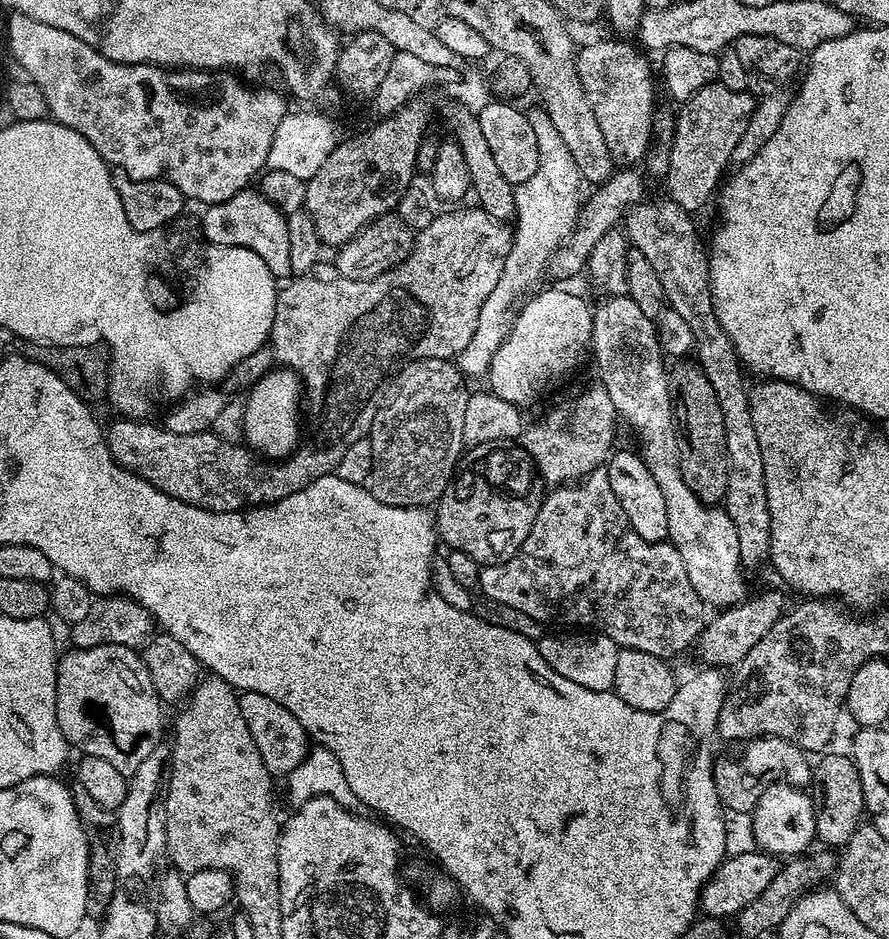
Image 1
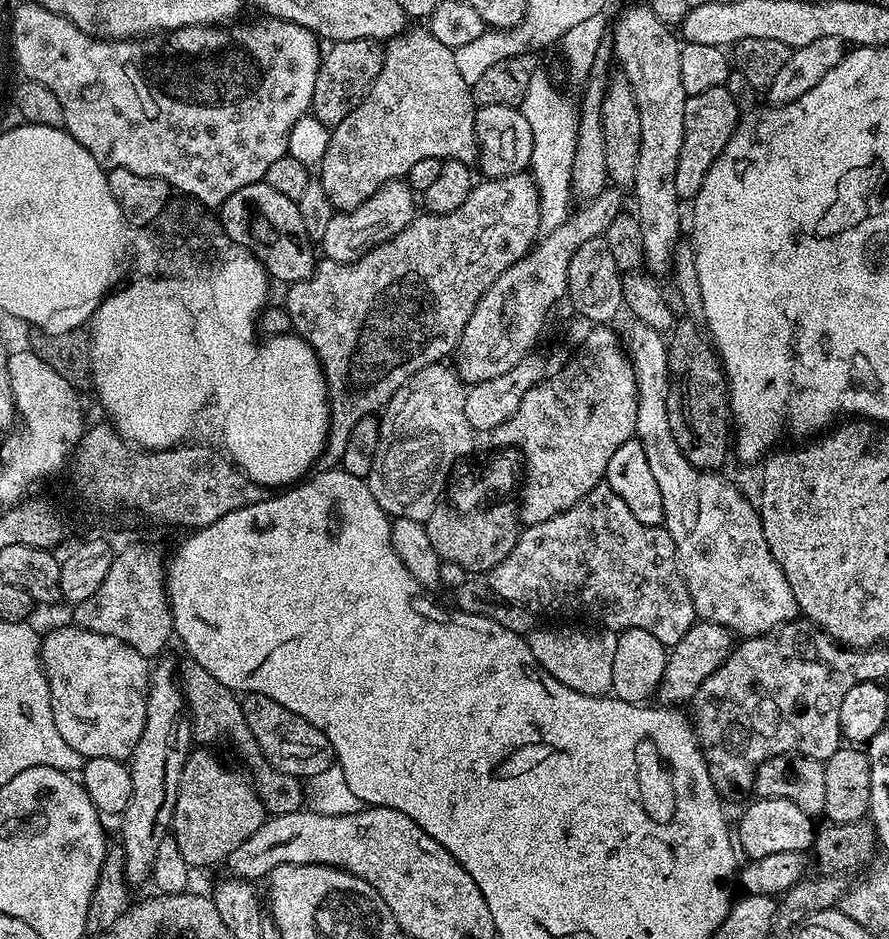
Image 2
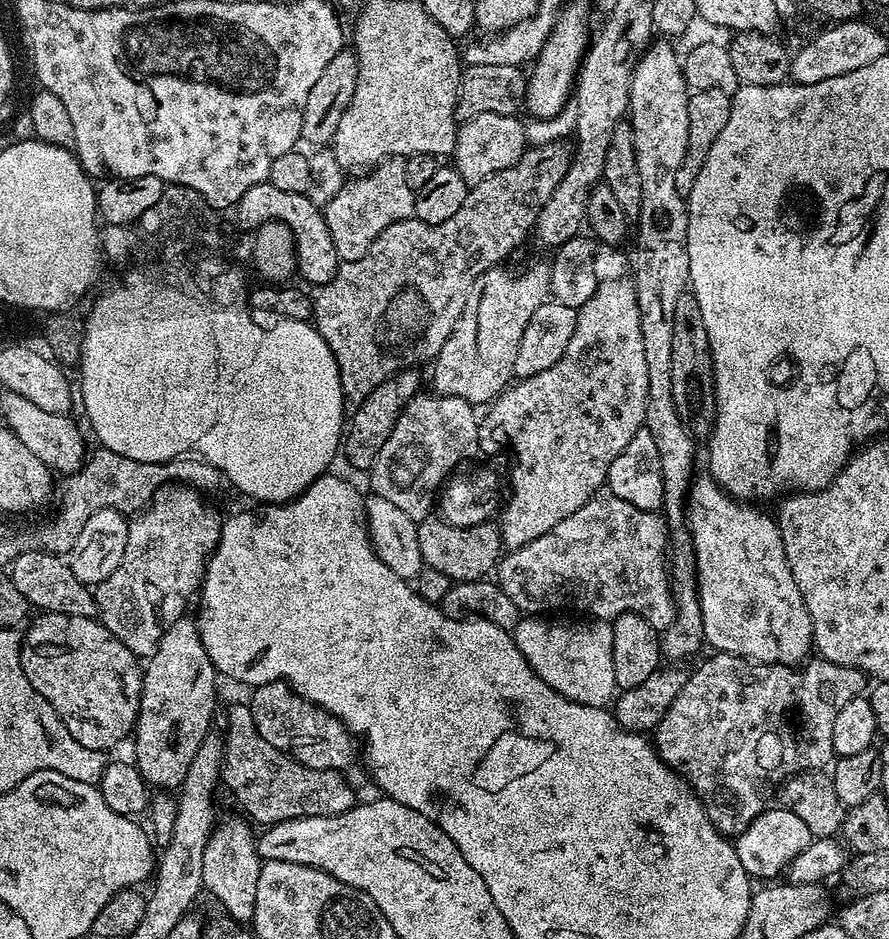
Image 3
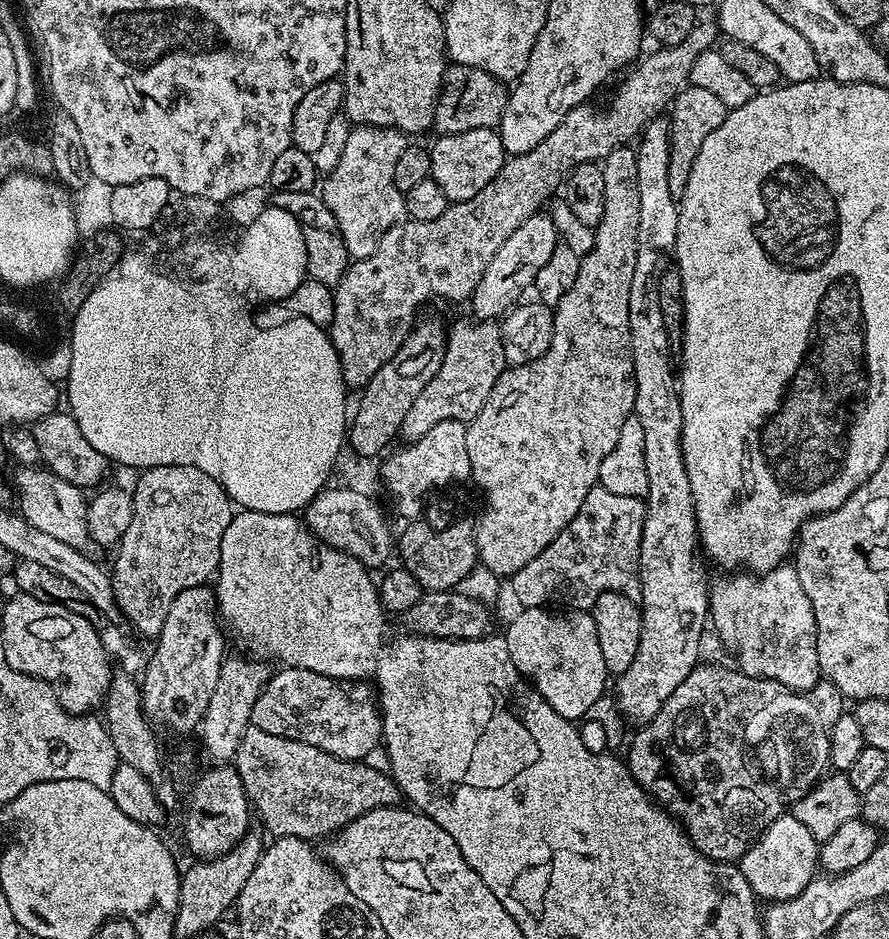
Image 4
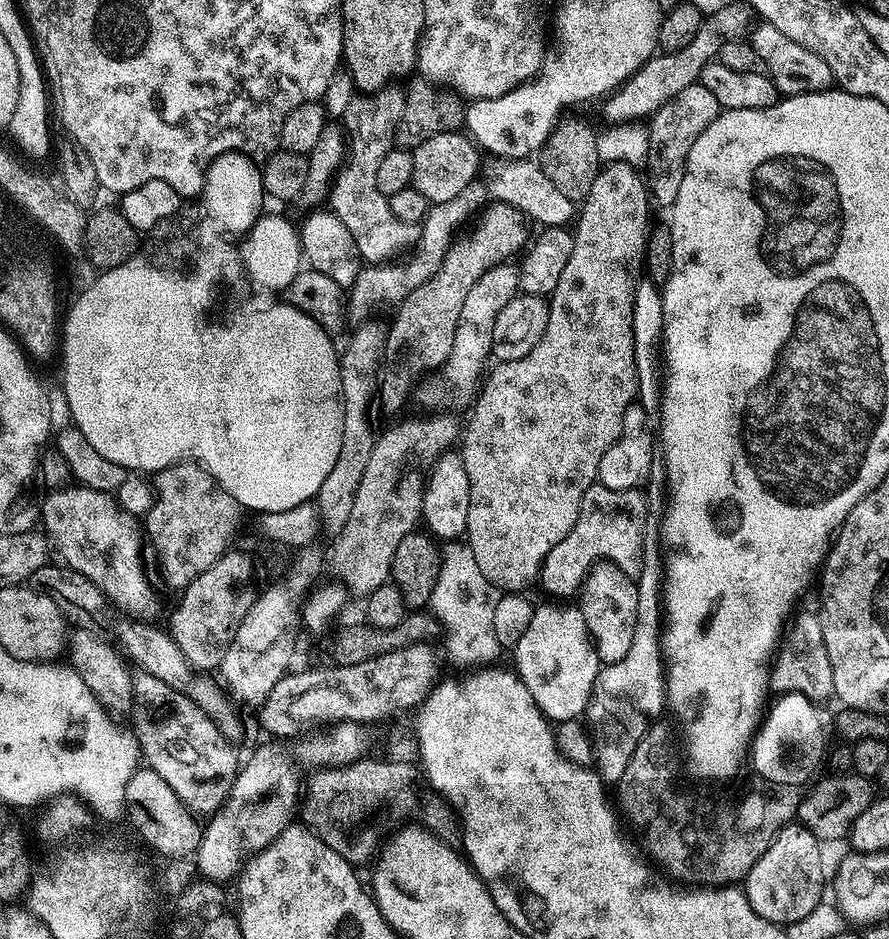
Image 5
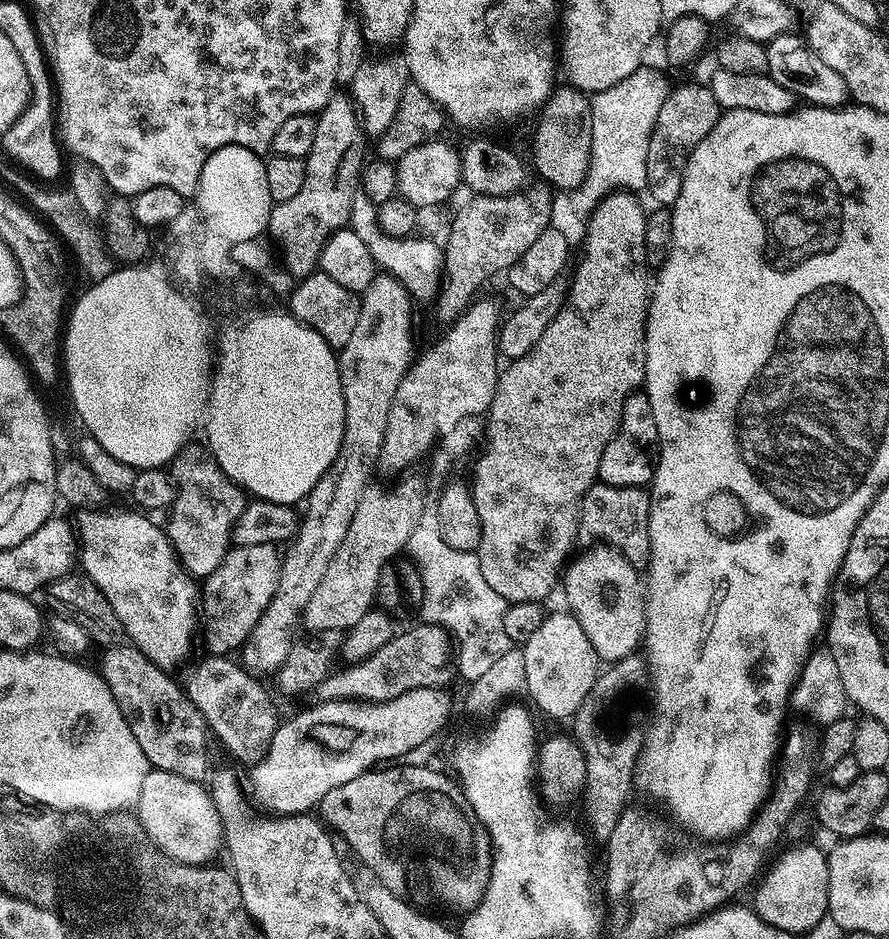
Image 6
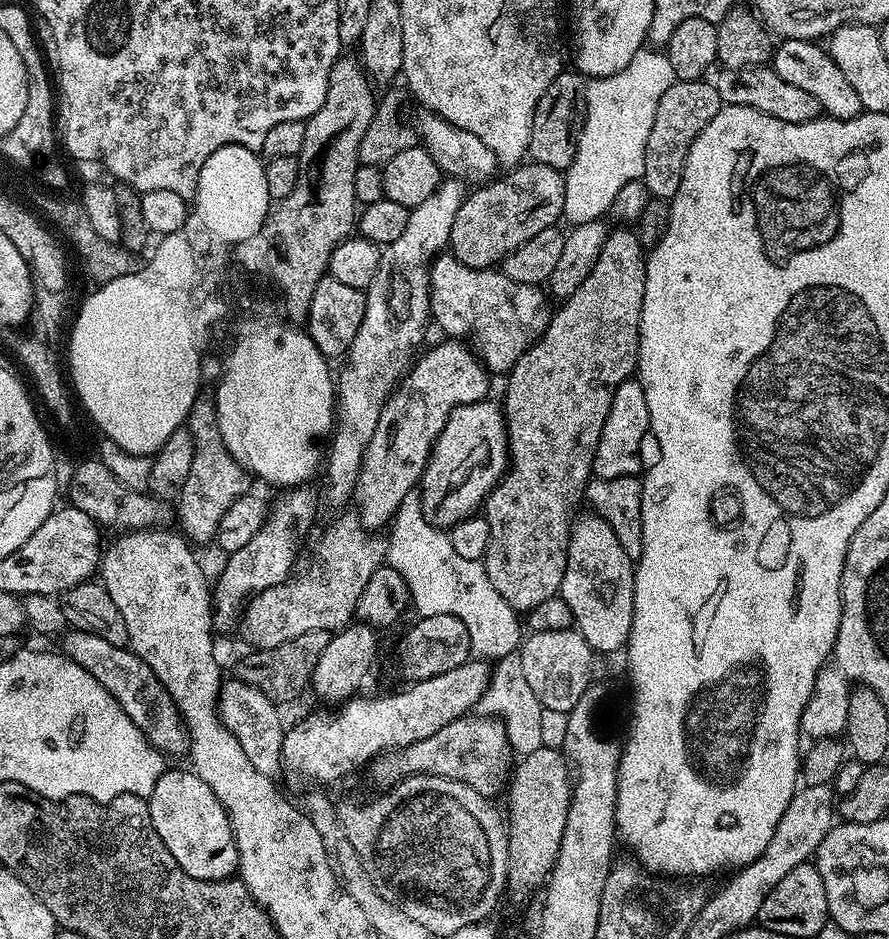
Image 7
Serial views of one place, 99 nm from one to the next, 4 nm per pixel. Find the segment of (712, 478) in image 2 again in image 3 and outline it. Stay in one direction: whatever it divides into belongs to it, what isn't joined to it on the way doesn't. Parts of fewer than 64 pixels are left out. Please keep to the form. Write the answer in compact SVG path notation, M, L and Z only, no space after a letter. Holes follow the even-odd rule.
M707 474L697 475L688 490L686 531L696 559L696 597L700 603L704 639L712 650L729 652L754 664L796 666L814 648L810 614L798 590L798 582L794 582L794 574L790 574L786 550L780 541L780 525L771 515L748 504L751 503L729 496Z

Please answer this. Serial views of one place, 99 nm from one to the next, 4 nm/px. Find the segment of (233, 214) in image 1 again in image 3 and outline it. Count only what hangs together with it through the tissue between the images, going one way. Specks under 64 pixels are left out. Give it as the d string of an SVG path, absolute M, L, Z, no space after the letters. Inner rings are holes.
M267 182L250 186L250 190L246 190L246 194L242 194L242 198L236 203L234 215L237 222L249 230L261 228L271 220L286 225L296 243L296 271L299 279L305 280L305 285L319 286L334 278L342 261L334 250L334 242L330 239L330 230L326 226L321 205L310 202L307 194L289 194L286 190L278 190L278 186Z

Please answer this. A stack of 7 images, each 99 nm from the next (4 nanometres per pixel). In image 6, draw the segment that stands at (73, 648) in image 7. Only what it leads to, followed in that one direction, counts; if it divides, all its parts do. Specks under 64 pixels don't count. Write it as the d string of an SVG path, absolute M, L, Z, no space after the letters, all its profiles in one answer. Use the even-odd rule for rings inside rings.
M121 642L109 647L102 664L102 677L107 682L108 689L114 694L126 722L130 726L130 734L138 738L138 746L142 746L142 754L146 754L149 765L161 772L176 774L193 782L204 782L208 771L212 768L212 752L208 749L210 731L194 702L181 688L175 679L167 676L165 669L156 664L146 654L142 654L131 643Z

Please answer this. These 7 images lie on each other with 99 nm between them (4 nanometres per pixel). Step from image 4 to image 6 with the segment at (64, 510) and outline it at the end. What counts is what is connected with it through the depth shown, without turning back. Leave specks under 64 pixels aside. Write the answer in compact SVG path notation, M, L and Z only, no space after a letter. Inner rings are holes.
M84 506L76 512L74 533L78 541L78 564L83 575L92 579L94 586L106 594L106 602L114 606L118 622L122 622L124 635L146 658L160 667L169 667L169 662L184 659L192 648L192 631L198 628L198 588L193 577L181 568L176 552L168 541L167 533L151 520L151 515L140 510L132 512L103 512L100 508Z

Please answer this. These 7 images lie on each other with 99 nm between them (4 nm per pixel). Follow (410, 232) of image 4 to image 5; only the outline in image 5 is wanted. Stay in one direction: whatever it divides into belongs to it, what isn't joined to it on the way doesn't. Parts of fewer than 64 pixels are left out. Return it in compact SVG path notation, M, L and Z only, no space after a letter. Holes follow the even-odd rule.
M734 2L730 6L722 6L722 10L707 13L700 21L698 34L694 34L694 39L687 46L682 46L682 50L677 52L661 51L653 56L603 101L604 116L609 120L607 123L621 126L650 118L666 102L670 102L674 94L697 83L704 67L719 57L722 46L730 46L730 42L744 40L749 35L748 16L750 9L744 2ZM468 192L458 194L458 198L450 198L450 202L433 204L429 207L428 217L420 225L420 236L416 243L411 245L409 254L405 260L402 258L393 259L391 262L381 262L379 264L368 264L361 267L358 278L353 282L350 291L346 296L346 312L358 322L367 321L367 316L376 316L379 312L384 312L391 306L398 306L422 282L434 278L434 274L440 271L448 252L453 248L454 241L458 234L456 231L468 220Z

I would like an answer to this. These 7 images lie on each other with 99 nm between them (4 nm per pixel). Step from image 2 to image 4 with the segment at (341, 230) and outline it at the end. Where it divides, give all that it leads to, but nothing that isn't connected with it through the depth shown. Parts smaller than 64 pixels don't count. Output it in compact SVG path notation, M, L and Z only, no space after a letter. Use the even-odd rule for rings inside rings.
M369 124L353 127L338 166L323 177L324 205L334 214L352 260L364 260L374 254L382 234L408 219L404 193L394 186L394 165L409 142L409 137L397 128L375 128Z

